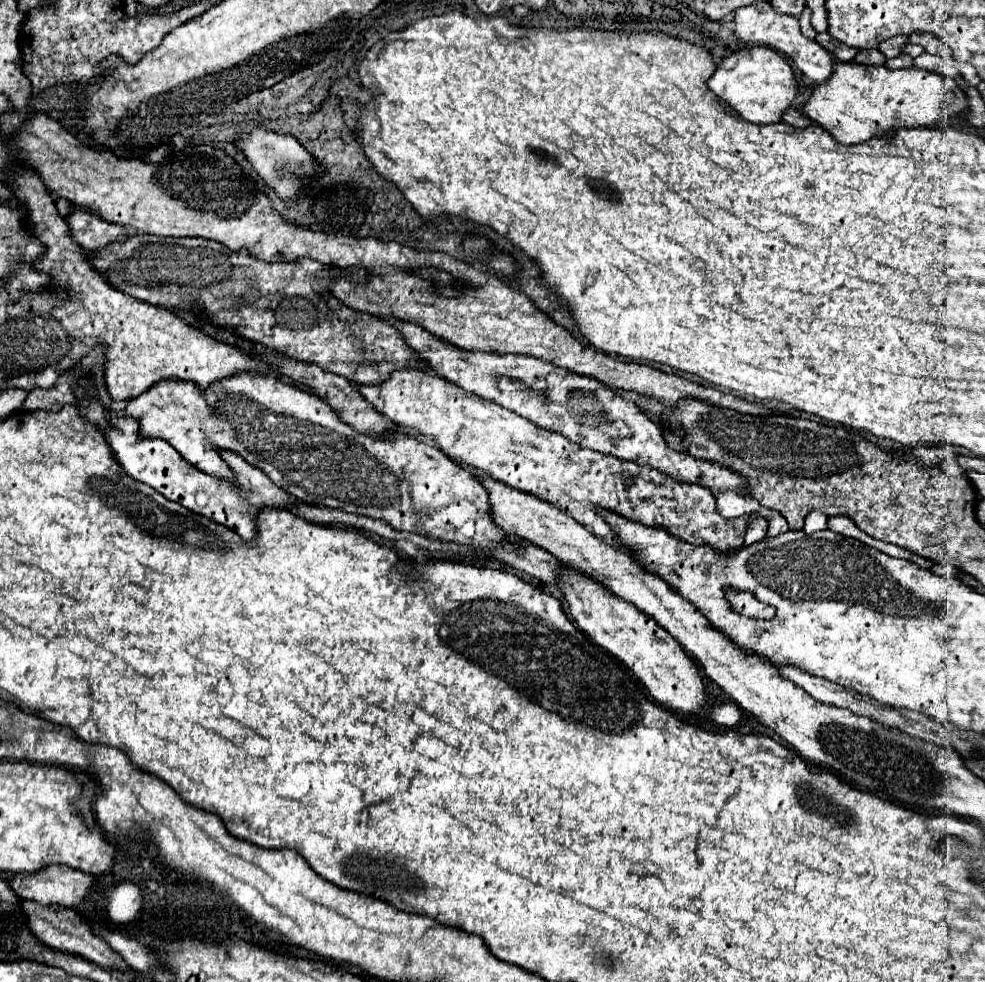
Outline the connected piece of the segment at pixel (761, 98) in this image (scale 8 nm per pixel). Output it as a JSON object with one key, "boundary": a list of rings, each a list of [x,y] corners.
{"boundary":[[[767,46],[743,48],[723,58],[707,80],[707,88],[725,100],[743,120],[753,124],[779,122],[783,112],[791,106],[791,100],[797,96],[797,82],[791,66],[781,54]]]}

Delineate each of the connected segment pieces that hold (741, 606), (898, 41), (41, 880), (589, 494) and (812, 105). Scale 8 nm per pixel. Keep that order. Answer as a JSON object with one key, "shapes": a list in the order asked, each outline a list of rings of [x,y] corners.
{"shapes":[[[[727,588],[725,596],[731,604],[731,610],[749,616],[749,618],[757,618],[757,620],[771,620],[775,616],[775,608],[769,604],[759,602],[751,592],[743,592],[743,590],[735,590],[735,588]]],[[[893,36],[893,38],[889,38],[889,40],[885,40],[885,42],[881,42],[879,44],[879,50],[887,56],[887,58],[895,58],[895,56],[899,56],[901,52],[903,52],[903,48],[907,46],[907,36]]],[[[49,866],[39,874],[25,876],[25,886],[21,886],[23,876],[11,876],[11,888],[27,900],[35,900],[39,904],[57,904],[63,908],[77,908],[81,900],[91,890],[95,882],[93,876],[79,874],[77,870],[65,866]]],[[[393,370],[383,384],[359,386],[359,394],[383,416],[399,422],[407,432],[437,444],[453,462],[469,466],[479,474],[499,478],[503,484],[527,490],[545,502],[551,502],[573,516],[579,524],[587,526],[595,536],[607,538],[613,546],[621,546],[619,538],[597,508],[611,510],[643,526],[663,528],[671,536],[695,546],[707,544],[719,554],[743,546],[743,536],[753,514],[733,520],[723,518],[715,508],[715,496],[711,490],[699,484],[675,486],[671,478],[663,478],[657,470],[643,470],[643,466],[635,466],[633,462],[619,462],[607,454],[573,444],[565,436],[547,432],[515,412],[465,392],[425,370]]],[[[835,62],[829,80],[825,80],[823,84],[815,84],[803,104],[803,114],[807,114],[813,122],[825,128],[841,144],[861,144],[873,136],[891,136],[893,130],[899,128],[929,126],[943,120],[947,110],[955,116],[967,110],[967,98],[963,98],[963,92],[957,88],[955,82],[921,68],[889,70],[885,66],[863,66],[855,62]]]]}

